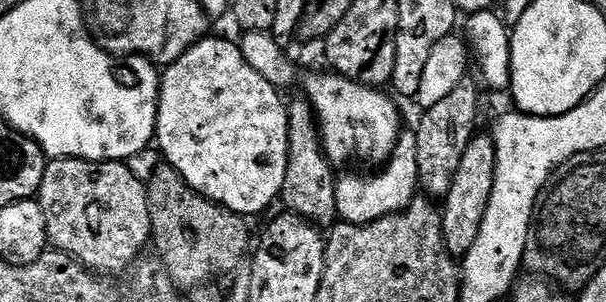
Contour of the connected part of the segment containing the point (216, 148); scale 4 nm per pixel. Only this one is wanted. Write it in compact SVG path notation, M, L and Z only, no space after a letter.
M206 37L200 39L183 57L179 57L173 63L164 68L159 79L159 94L157 97L157 133L155 136L156 146L159 148L164 162L173 167L191 185L191 189L198 191L200 195L206 195L208 199L221 207L231 209L236 215L252 217L260 211L265 211L274 202L278 202L283 189L283 177L287 173L287 157L289 156L289 111L281 104L282 92L273 84L268 83L258 71L251 69L243 57L240 46L236 42L228 43L225 39L212 39Z

